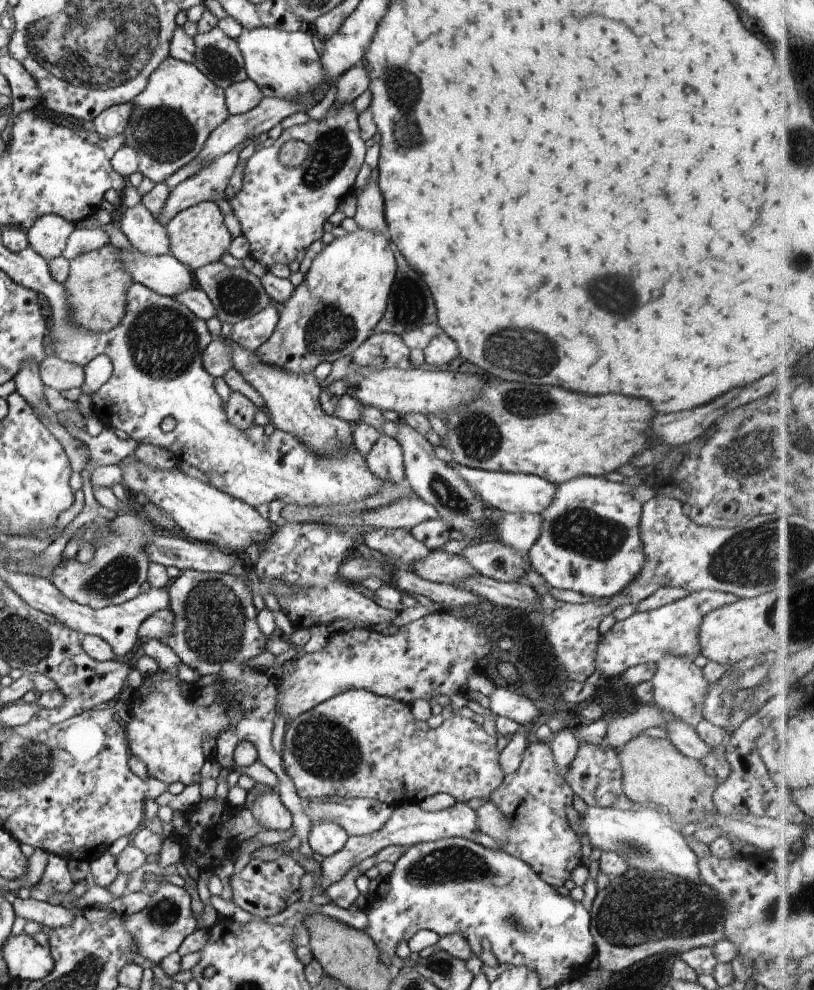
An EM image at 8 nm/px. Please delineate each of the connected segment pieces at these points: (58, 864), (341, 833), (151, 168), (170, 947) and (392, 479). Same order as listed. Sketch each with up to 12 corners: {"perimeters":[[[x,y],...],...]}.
{"perimeters":[[[50,855],[43,877],[31,887],[32,897],[47,901],[66,894],[75,882],[67,862]],[[317,820],[311,824],[308,844],[327,857],[349,839],[342,825]],[[168,57],[125,128],[165,182],[228,118],[225,89]],[[173,880],[122,916],[152,965],[196,930],[190,894]],[[382,433],[365,457],[390,483],[405,484],[403,450]]]}

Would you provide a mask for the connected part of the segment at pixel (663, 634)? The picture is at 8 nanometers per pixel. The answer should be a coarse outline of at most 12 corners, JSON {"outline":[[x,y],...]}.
{"outline":[[698,591],[599,638],[602,682],[701,654],[704,616],[738,599]]}

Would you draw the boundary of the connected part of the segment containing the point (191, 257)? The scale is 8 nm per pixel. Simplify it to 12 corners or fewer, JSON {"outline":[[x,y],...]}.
{"outline":[[214,201],[165,227],[170,254],[193,271],[220,262],[233,239]]}

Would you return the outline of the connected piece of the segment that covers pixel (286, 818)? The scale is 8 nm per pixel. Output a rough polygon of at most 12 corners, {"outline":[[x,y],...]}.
{"outline":[[278,790],[264,791],[253,817],[267,830],[293,824],[293,808]]}

